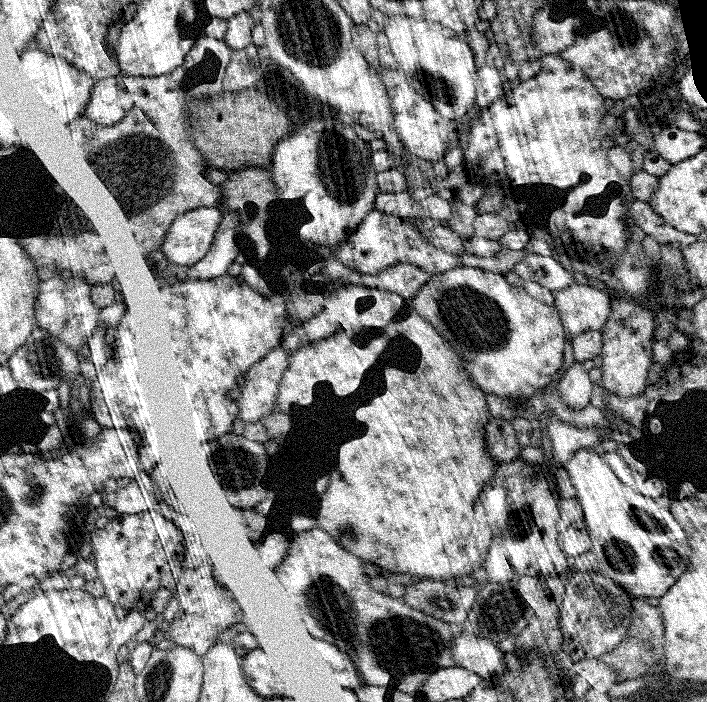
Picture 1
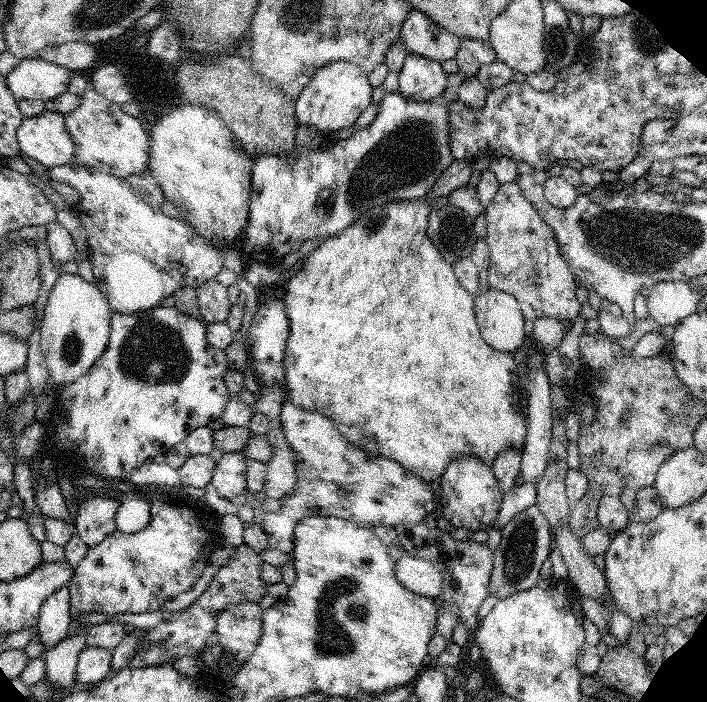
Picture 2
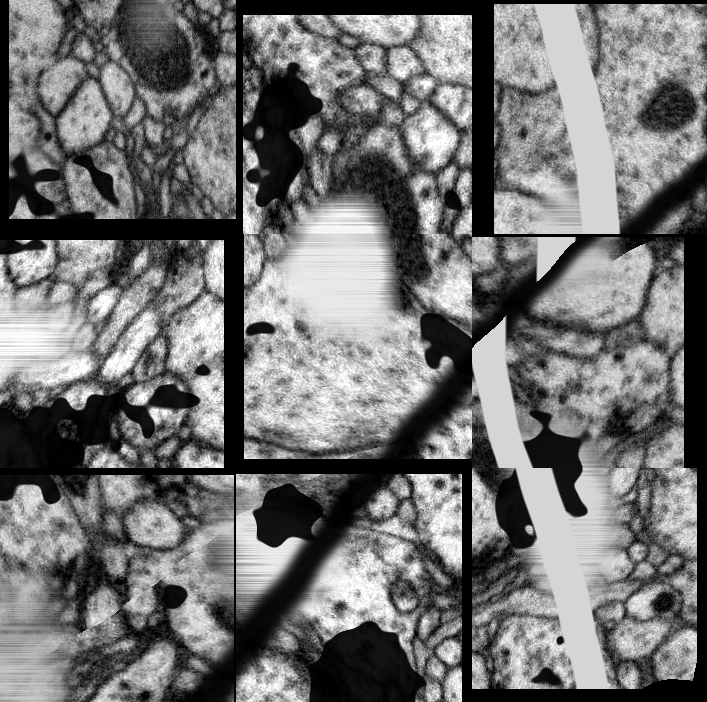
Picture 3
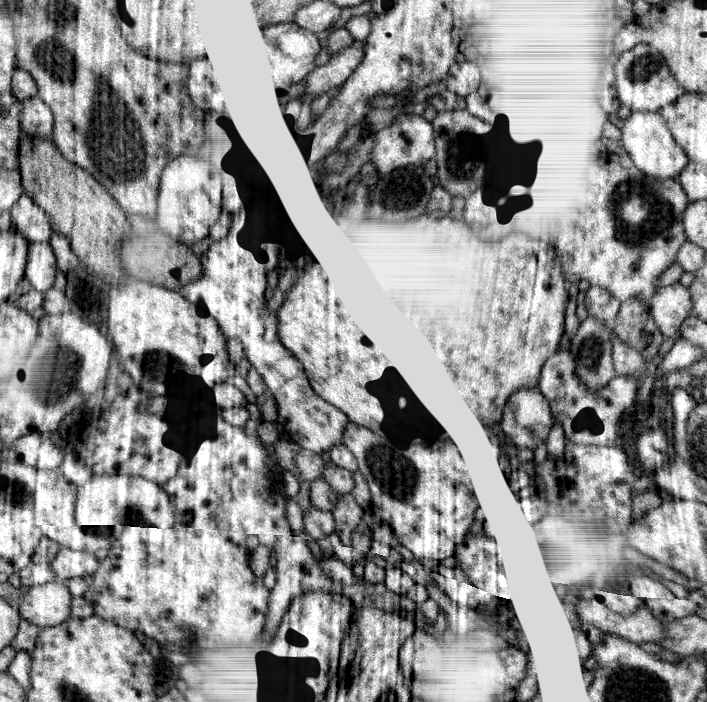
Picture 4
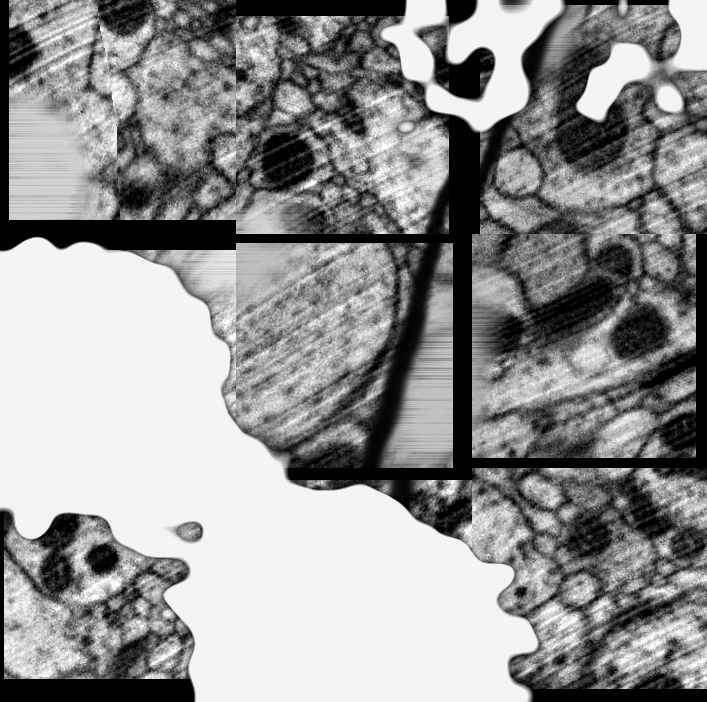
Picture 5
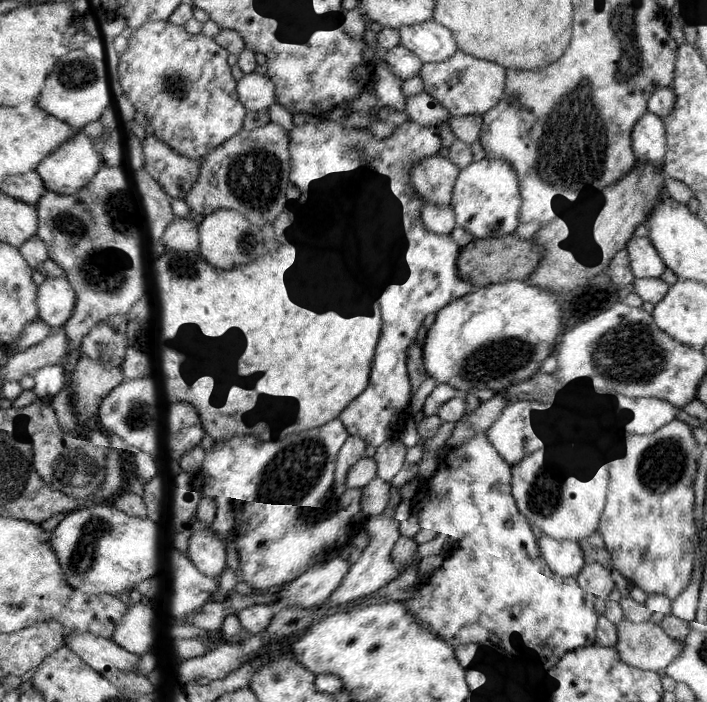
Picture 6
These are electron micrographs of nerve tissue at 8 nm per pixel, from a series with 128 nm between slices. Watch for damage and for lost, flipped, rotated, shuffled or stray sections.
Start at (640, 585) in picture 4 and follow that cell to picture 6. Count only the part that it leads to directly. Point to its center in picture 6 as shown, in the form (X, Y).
(137, 634)

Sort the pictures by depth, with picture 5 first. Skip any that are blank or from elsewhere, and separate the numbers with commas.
5, 1, 6, 4, 2, 3

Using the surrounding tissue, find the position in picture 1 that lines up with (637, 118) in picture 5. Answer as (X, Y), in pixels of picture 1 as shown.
(119, 135)

